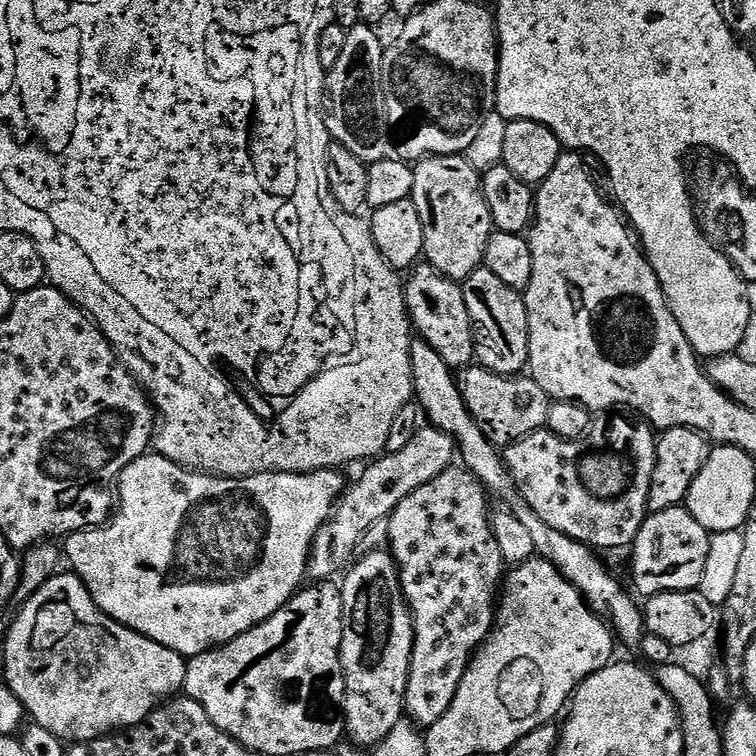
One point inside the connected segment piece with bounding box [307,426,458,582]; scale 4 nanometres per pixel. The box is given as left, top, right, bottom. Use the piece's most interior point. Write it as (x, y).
(371, 499)

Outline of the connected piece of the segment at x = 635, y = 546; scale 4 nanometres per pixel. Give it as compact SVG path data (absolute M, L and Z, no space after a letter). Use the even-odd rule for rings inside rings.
M681 506L654 512L644 519L644 525L638 530L636 541L632 544L632 580L636 583L635 591L647 598L659 592L691 592L699 589L702 582L702 570L706 570L706 554L710 554L712 537L691 514L687 507Z

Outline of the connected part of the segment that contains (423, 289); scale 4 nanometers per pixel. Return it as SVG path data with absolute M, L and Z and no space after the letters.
M431 266L417 267L409 276L412 277L407 277L404 301L413 329L435 350L438 358L446 362L448 368L463 370L469 367L476 360L476 334L470 310L466 310L463 287Z

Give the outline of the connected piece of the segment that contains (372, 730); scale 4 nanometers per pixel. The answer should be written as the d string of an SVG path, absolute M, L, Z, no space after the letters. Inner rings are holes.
M383 551L368 552L364 557L361 555L347 569L348 577L342 580L344 633L340 647L340 661L344 667L344 681L346 682L344 726L347 739L349 741L352 739L361 750L375 748L387 738L390 730L394 730L394 726L398 726L405 719L404 703L406 702L410 664L414 650L412 612L408 608L404 591L400 585L400 571L396 568L396 559L392 557L391 551Z

